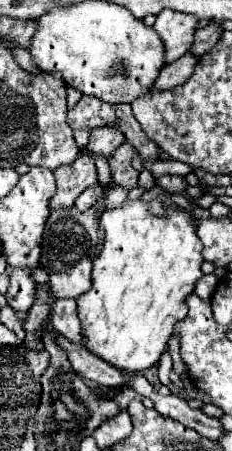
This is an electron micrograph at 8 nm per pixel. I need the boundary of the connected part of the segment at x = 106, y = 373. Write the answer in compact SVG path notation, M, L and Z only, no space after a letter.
M59 336L59 344L69 354L69 362L71 362L73 370L79 372L81 376L85 376L101 386L107 386L107 388L119 388L119 386L127 384L127 376L121 370L107 364L93 352L85 350L85 346L77 346L69 340L65 340L63 336Z

